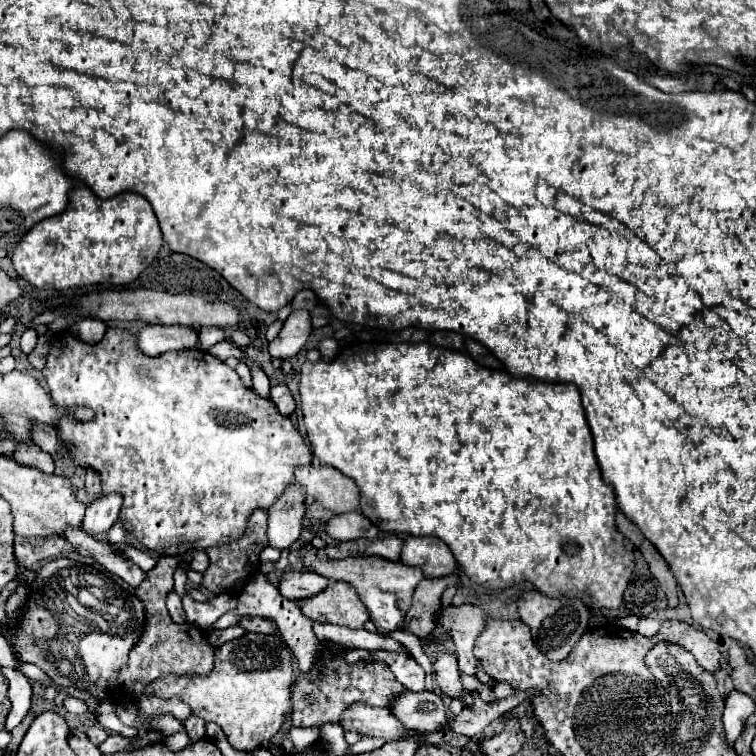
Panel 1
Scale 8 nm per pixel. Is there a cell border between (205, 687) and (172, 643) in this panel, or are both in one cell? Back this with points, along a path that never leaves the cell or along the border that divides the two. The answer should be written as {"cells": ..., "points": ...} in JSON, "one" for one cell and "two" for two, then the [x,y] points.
{"cells":"two","points":[[152,682],[160,678],[160,676],[171,673],[179,675],[202,675],[206,677],[214,669],[215,650]]}

